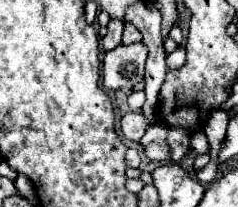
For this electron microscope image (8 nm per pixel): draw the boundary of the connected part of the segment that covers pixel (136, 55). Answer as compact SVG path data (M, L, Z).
M145 43L119 45L105 53L103 59L103 85L111 91L131 91L145 73L147 47Z

